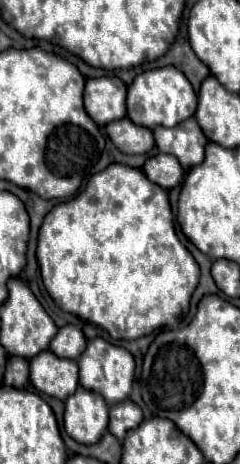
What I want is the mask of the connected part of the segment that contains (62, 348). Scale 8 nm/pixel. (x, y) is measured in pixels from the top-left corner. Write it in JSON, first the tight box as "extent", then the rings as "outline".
{"extent":[49,324,87,360],"outline":[[[67,324],[63,326],[57,336],[51,340],[49,344],[49,350],[59,356],[59,358],[69,358],[69,360],[77,360],[81,356],[81,352],[85,350],[87,346],[87,340],[81,332],[81,328],[73,326],[73,324]]]}

